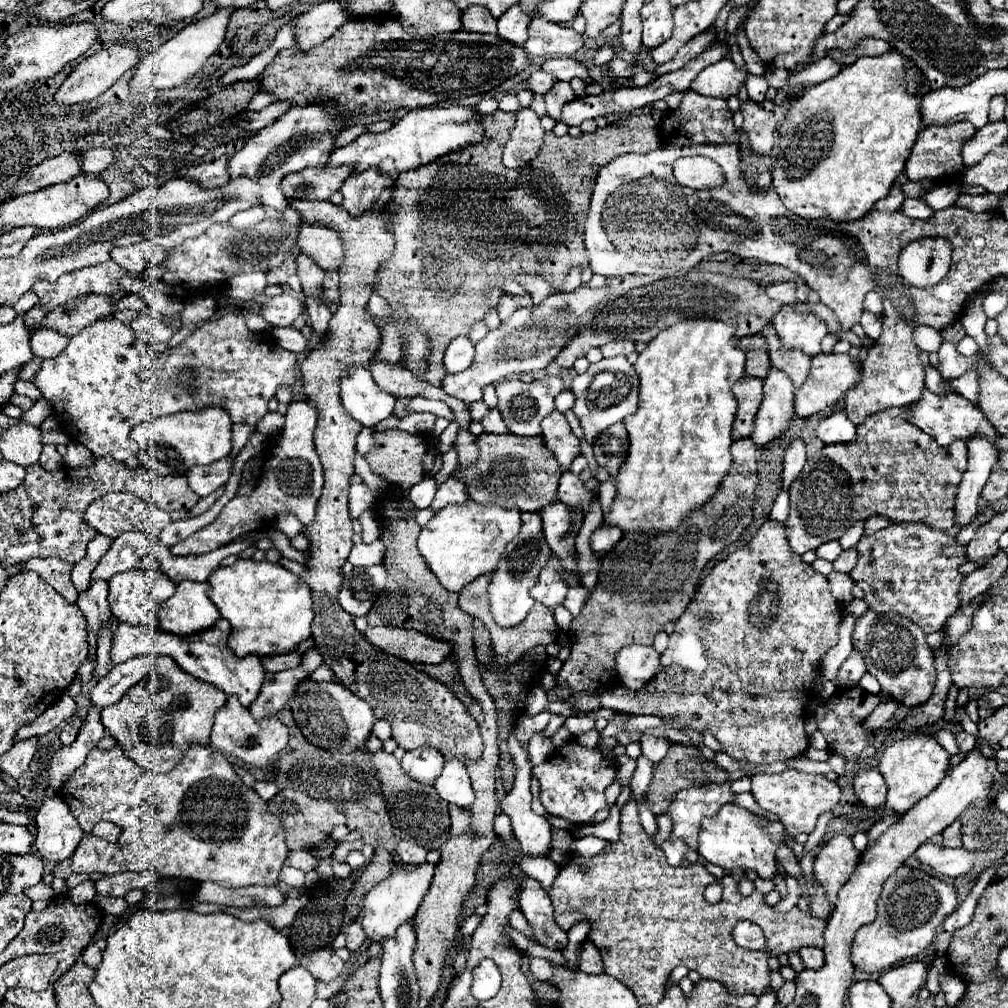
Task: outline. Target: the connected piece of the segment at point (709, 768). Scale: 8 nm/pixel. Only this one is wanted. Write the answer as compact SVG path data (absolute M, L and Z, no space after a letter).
M672 744L668 754L664 756L664 760L660 760L658 764L654 764L654 772L652 772L652 782L648 786L646 792L646 802L650 806L650 810L654 814L666 814L668 812L668 804L672 802L672 796L680 790L680 788L688 788L688 786L704 786L704 784L724 784L728 782L728 772L722 770L716 762L706 760L698 748L692 746L682 746L682 744Z

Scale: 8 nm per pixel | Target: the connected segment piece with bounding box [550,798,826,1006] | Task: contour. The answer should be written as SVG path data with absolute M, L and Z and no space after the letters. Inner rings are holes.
M630 798L628 804L622 808L622 822L620 822L620 842L610 844L602 854L594 858L580 858L570 854L570 862L566 866L560 866L558 876L554 878L550 886L550 898L554 908L554 920L556 924L566 930L572 924L588 918L592 922L588 940L596 944L596 948L602 954L604 960L604 972L626 984L638 1002L644 1004L658 1004L664 996L664 984L668 974L684 964L690 970L700 972L700 976L706 976L710 980L720 980L726 984L726 988L734 994L756 994L760 996L770 986L768 978L768 952L764 950L748 950L740 948L732 940L732 928L738 920L750 920L758 924L764 931L768 950L778 954L788 954L790 950L798 950L802 946L824 946L824 928L826 920L814 918L810 910L802 912L800 908L792 908L790 912L776 912L772 906L764 904L764 894L754 890L748 898L738 894L738 882L726 874L720 878L722 884L722 898L716 904L708 904L704 900L706 886L718 882L702 864L692 864L688 868L680 866L674 868L666 862L664 852L650 840L650 836L644 832L640 818L638 818L638 804Z

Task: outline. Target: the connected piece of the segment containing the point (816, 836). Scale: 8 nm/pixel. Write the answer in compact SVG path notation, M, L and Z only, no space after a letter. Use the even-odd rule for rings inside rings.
M831 811L825 812L819 817L815 829L808 835L808 839L804 844L804 852L809 852L812 848L815 848L822 842L827 825L833 818L834 815Z

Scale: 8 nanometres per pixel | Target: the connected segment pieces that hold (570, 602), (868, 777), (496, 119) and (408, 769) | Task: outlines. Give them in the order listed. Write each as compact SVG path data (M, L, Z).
M572 576L572 582L568 582L568 594L566 594L562 606L566 610L570 610L572 616L578 616L580 610L582 610L582 606L586 604L588 594L590 594L590 590L584 588L576 576Z
M866 768L856 774L854 792L858 796L858 804L866 808L878 808L886 802L886 784L876 768Z
M496 110L494 114L484 116L484 124L488 128L488 140L484 140L484 144L480 144L476 148L466 148L462 154L444 156L444 160L434 160L432 164L426 164L426 166L420 166L420 168L414 168L414 170L406 170L406 172L402 172L398 176L396 186L394 186L396 192L394 192L392 204L388 206L388 216L394 222L392 230L394 230L396 248L394 248L394 256L390 256L388 262L384 264L384 268L380 270L378 294L388 300L391 308L390 314L394 314L396 318L406 318L408 316L408 320L418 324L418 330L424 330L424 334L428 336L428 340L430 340L430 358L428 358L428 372L424 374L424 380L428 380L432 386L440 386L444 376L448 374L446 368L444 368L442 358L444 358L444 350L448 348L450 340L454 340L458 336L468 336L472 324L480 322L490 308L498 306L500 296L504 296L504 290L500 286L488 284L488 276L502 276L506 280L512 280L514 278L514 274L512 274L512 256L516 256L516 274L520 274L520 256L524 258L524 274L534 274L534 272L530 272L530 252L536 252L536 274L546 278L552 286L558 286L560 280L566 276L566 272L570 268L588 264L588 256L586 256L586 248L584 248L584 222L586 222L586 214L588 214L588 206L590 206L592 188L594 188L594 182L596 182L596 176L598 176L600 168L604 164L612 162L614 158L618 158L620 154L628 154L628 152L632 152L632 154L648 154L648 152L652 152L652 150L656 150L660 146L660 134L656 132L658 124L654 122L654 118L650 114L632 114L630 118L624 118L624 120L618 120L614 124L608 124L606 128L598 128L592 134L580 134L578 138L574 138L574 136L562 136L560 138L554 132L546 132L544 148L540 150L540 154L530 164L526 164L522 168L516 168L516 170L508 170L502 164L502 150L504 150L504 146L508 142L508 136L512 132L514 120L516 120L514 114L508 114L508 112L502 112L502 110Z
M424 746L406 752L406 756L402 758L402 768L414 780L422 784L434 784L444 768L444 758L440 756L440 752L436 752L436 748Z

